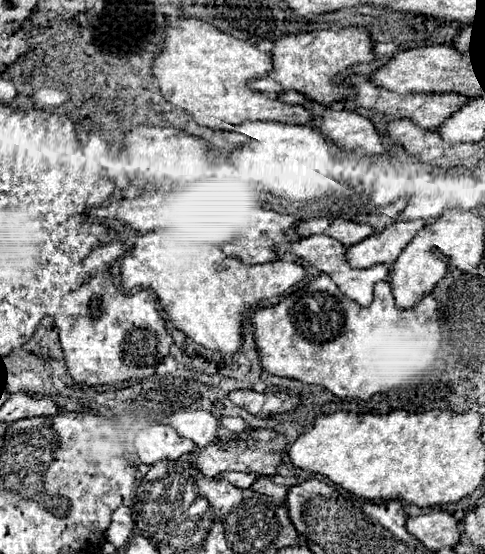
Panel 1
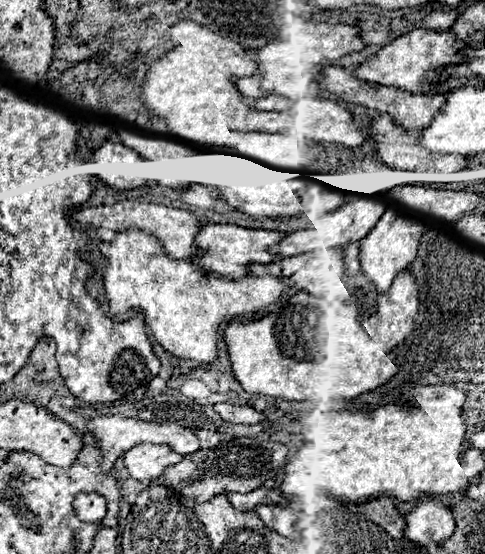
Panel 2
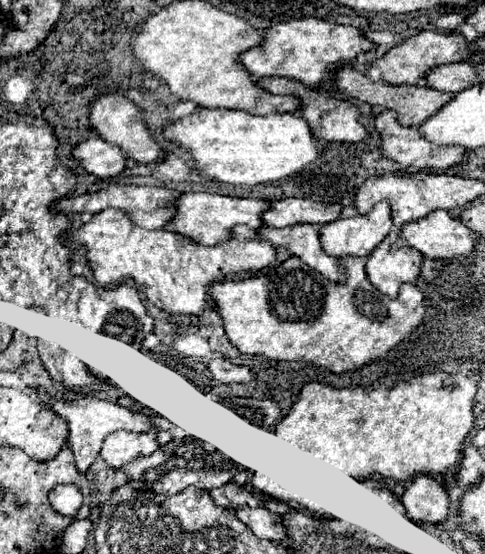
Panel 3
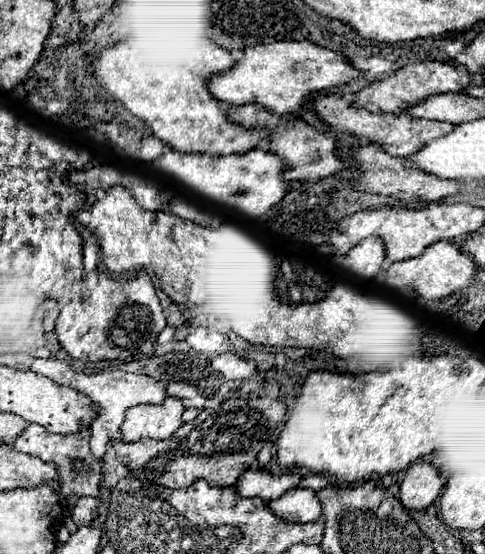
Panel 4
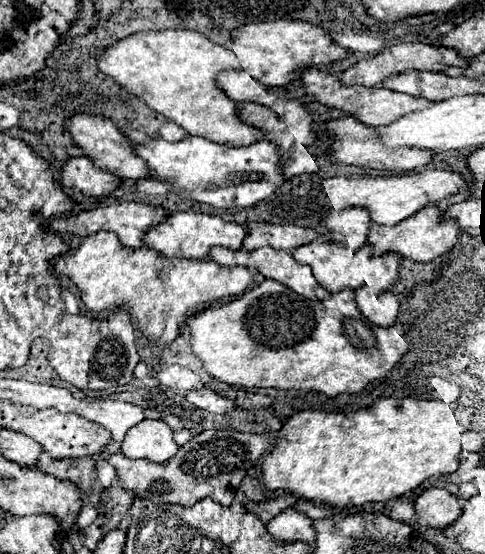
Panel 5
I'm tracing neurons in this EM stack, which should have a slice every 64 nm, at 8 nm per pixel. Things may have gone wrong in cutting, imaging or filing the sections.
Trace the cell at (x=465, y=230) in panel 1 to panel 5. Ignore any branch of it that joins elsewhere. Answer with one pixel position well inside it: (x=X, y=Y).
(x=427, y=235)

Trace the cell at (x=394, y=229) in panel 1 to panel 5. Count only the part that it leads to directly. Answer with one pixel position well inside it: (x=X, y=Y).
(x=337, y=266)

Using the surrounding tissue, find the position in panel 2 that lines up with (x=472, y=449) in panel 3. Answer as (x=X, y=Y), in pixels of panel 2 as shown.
(x=465, y=451)

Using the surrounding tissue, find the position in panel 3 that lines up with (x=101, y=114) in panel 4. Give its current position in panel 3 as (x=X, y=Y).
(x=119, y=79)

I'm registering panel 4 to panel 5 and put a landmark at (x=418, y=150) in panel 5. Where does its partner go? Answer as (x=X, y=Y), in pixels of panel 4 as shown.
(x=430, y=182)

